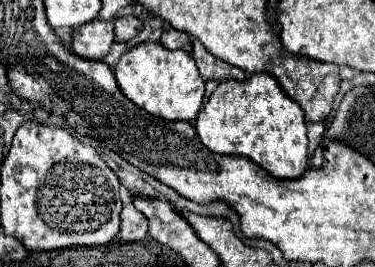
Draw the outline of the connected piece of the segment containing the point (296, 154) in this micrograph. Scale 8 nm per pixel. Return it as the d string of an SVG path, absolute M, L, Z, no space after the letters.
M258 72L242 82L220 82L208 102L204 102L194 128L202 144L212 152L246 156L274 178L298 178L308 166L308 136L302 108L274 82L272 74Z

